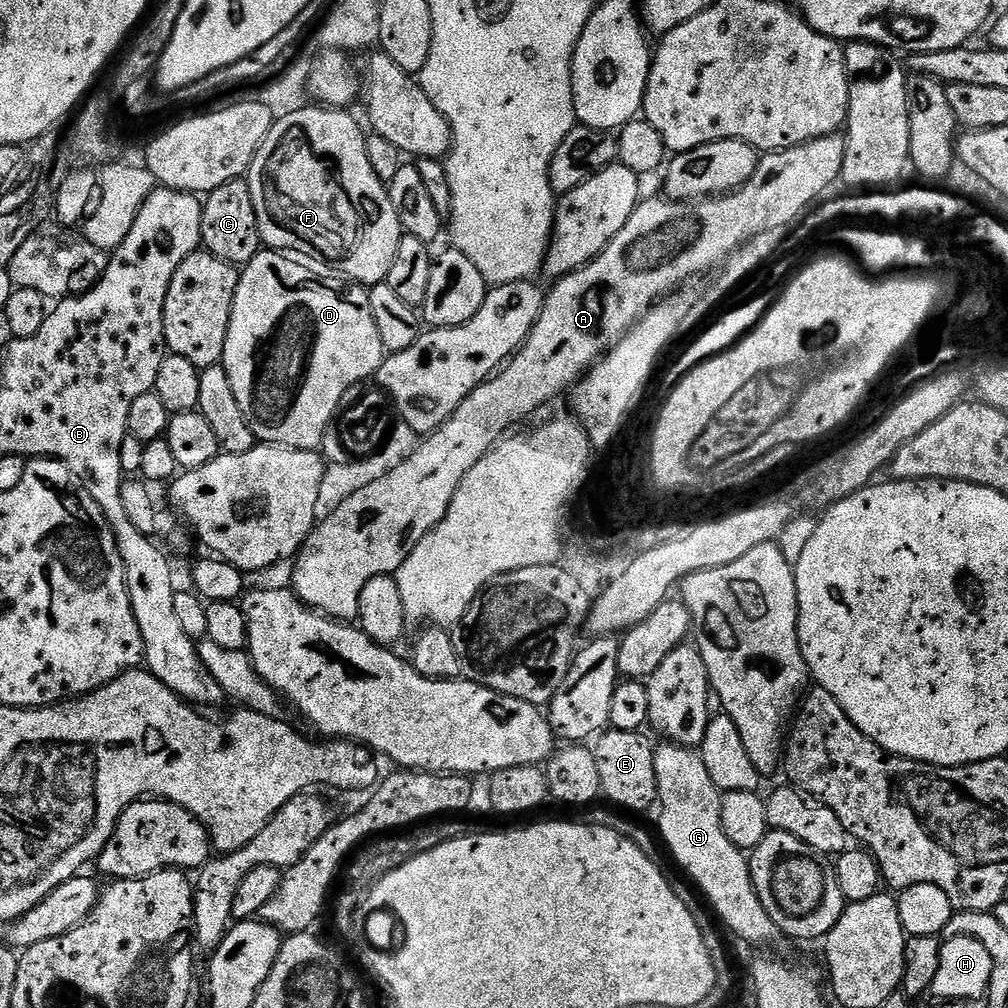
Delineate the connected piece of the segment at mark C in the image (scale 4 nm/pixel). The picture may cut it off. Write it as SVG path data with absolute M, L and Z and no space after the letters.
M247 179L231 180L207 193L202 204L202 226L200 238L203 247L227 264L243 266L262 251L262 241L258 230L258 218L254 202L250 198Z

